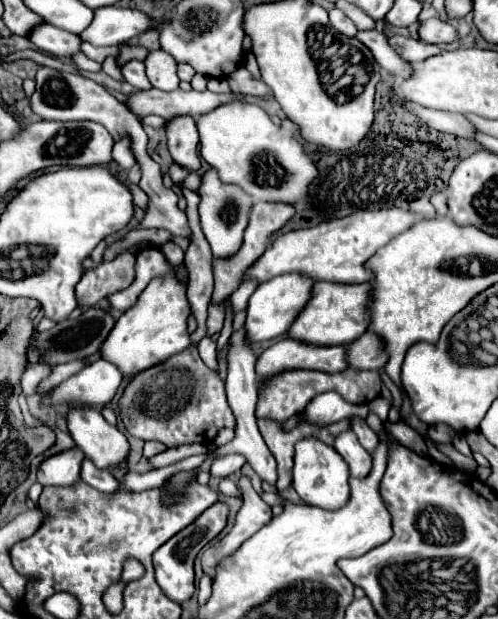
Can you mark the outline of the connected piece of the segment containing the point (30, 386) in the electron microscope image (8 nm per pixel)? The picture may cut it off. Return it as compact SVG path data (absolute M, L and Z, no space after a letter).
M37 350L41 361L37 365L33 365L31 369L27 369L27 373L23 375L23 381L21 381L21 387L23 387L23 393L25 395L33 395L37 393L37 387L39 383L51 375L51 369L43 361L43 356L39 350Z

